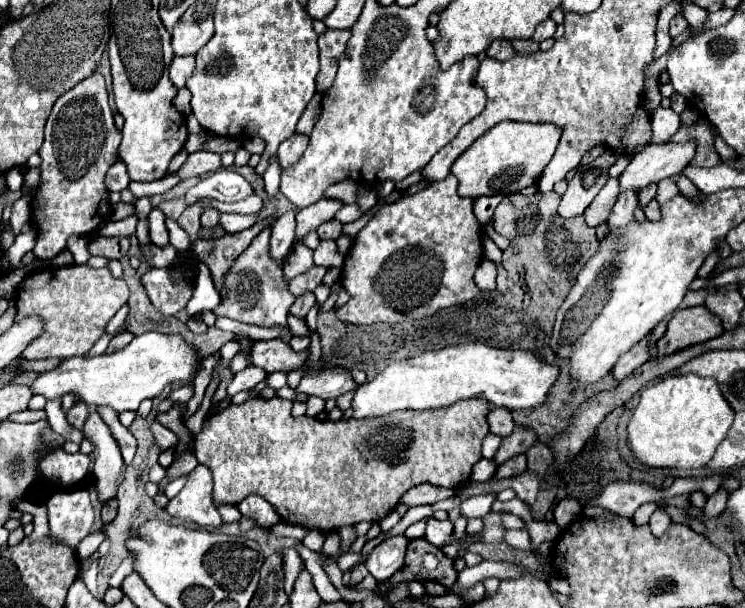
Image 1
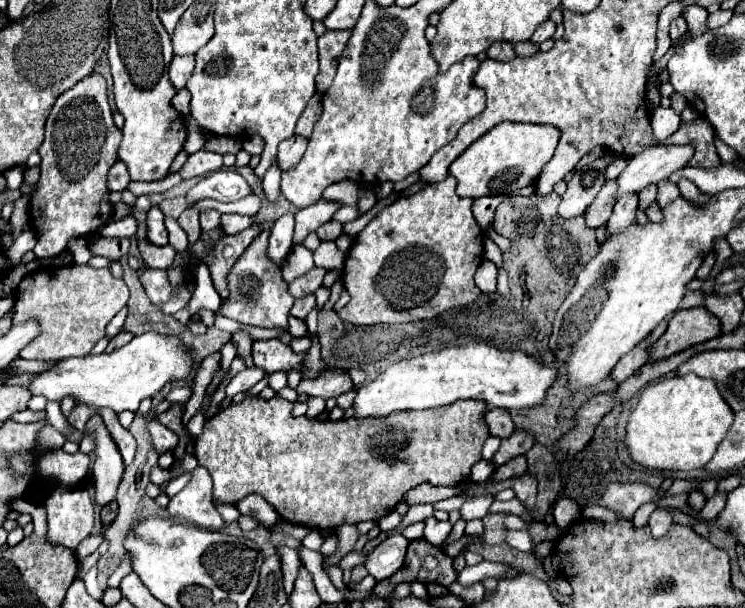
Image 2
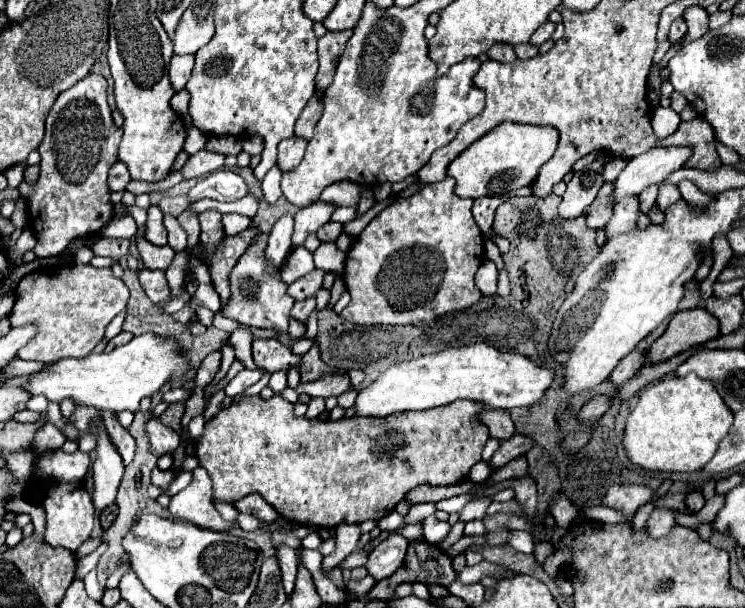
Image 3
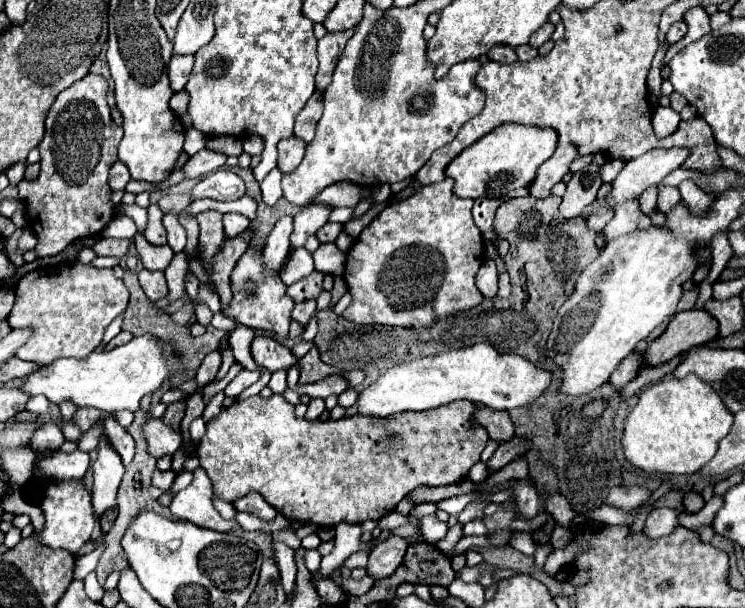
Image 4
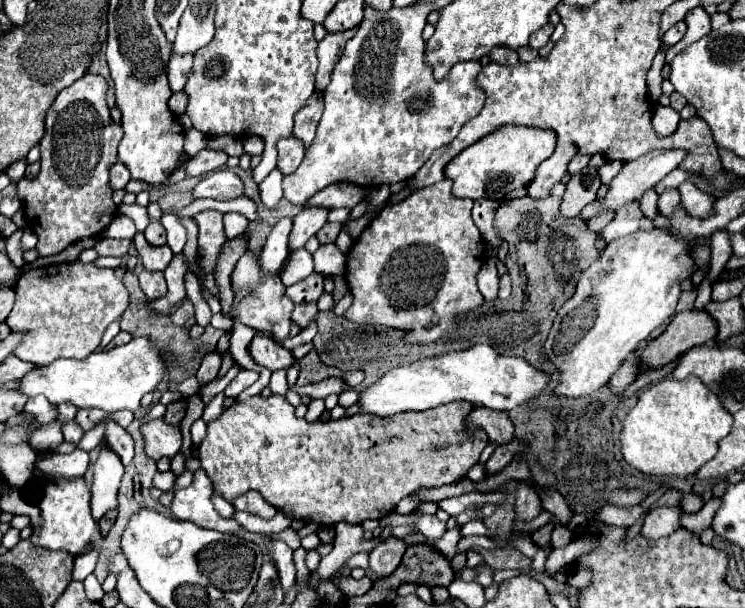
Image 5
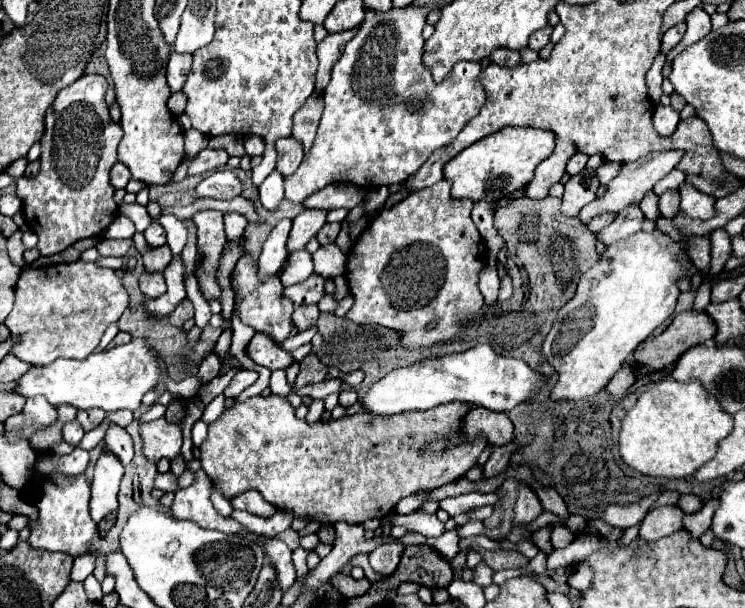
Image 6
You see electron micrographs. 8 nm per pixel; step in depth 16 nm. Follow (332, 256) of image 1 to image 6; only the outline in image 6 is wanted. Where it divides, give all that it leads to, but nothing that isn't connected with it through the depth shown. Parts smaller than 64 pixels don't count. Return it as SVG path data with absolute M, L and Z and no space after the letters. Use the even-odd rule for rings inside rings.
M336 244L320 246L314 252L314 272L322 278L336 278L346 272L346 254Z

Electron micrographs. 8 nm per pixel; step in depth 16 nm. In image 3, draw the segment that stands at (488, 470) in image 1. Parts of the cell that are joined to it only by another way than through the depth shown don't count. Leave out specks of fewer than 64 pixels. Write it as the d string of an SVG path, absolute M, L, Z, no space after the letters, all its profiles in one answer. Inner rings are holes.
M480 460L480 462L470 470L470 480L472 480L474 484L482 484L482 482L486 482L486 480L490 478L490 474L492 474L490 462Z

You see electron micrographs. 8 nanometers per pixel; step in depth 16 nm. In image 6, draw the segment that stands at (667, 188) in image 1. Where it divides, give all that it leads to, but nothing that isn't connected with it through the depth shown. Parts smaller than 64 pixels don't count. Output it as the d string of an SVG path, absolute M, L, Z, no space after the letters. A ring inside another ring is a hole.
M668 190L660 196L660 202L658 202L658 208L660 208L660 214L666 216L666 218L672 218L676 208L680 204L680 194L678 190Z

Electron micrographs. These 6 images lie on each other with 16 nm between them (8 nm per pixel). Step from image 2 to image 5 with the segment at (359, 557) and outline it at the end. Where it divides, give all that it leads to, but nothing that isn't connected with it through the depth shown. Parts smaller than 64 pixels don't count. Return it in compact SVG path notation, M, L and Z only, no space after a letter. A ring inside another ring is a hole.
M357 553L353 555L347 562L346 565L351 569L354 567L362 567L366 572L366 576L371 578L373 581L377 580L378 578L373 574L370 570L369 563L368 563L368 553Z

